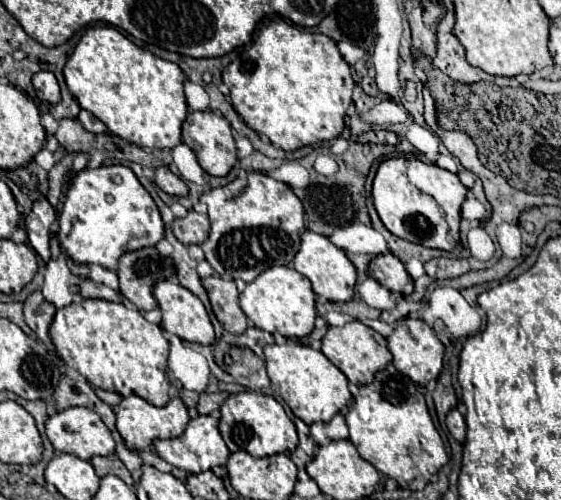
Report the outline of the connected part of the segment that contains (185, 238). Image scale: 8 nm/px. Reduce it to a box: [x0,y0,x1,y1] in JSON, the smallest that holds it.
[173,209,209,245]

